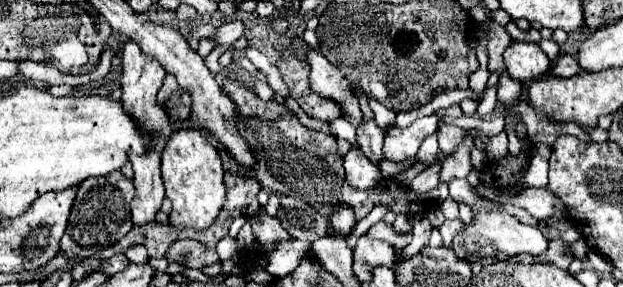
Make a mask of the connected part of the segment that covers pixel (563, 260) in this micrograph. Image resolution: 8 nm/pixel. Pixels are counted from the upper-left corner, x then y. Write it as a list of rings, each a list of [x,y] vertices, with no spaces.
[[[554,240],[554,242],[550,242],[548,250],[546,250],[544,254],[540,254],[540,256],[520,254],[520,256],[514,256],[514,258],[510,258],[510,260],[518,260],[518,262],[522,262],[522,264],[534,264],[534,262],[536,262],[536,264],[540,264],[540,262],[552,262],[552,264],[556,264],[558,268],[566,270],[566,268],[572,264],[574,256],[566,252],[566,244],[564,244],[562,240]]]

